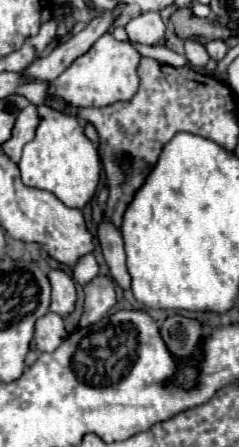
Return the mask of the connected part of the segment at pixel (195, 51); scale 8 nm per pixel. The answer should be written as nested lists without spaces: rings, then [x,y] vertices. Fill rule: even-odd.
[[[186,40],[184,42],[184,50],[186,50],[186,58],[192,66],[206,66],[210,56],[206,52],[206,48],[200,44],[200,42],[194,42],[194,40]]]

